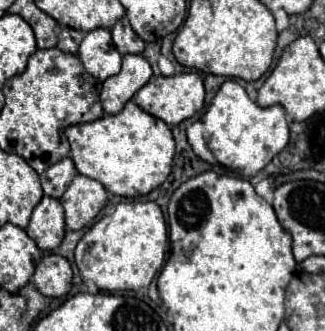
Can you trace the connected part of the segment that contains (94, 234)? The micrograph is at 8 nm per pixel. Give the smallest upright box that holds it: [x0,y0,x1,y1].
[76,201,168,291]

